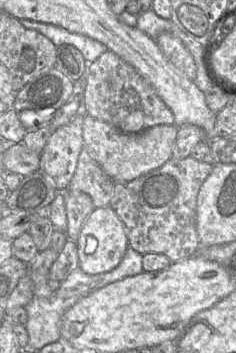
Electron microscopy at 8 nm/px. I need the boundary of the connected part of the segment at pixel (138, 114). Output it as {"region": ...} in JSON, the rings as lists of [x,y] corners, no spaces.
{"region":[[[110,50],[91,63],[83,92],[81,113],[107,122],[123,133],[136,134],[155,125],[174,124],[174,115],[155,89],[136,71]]]}

